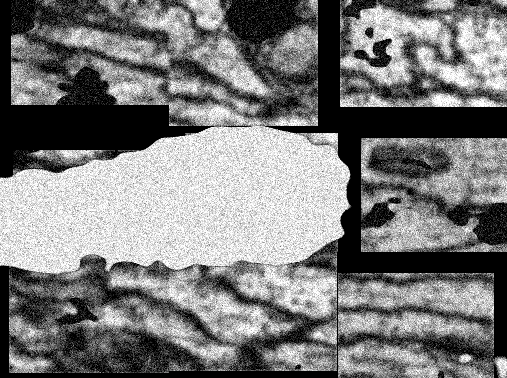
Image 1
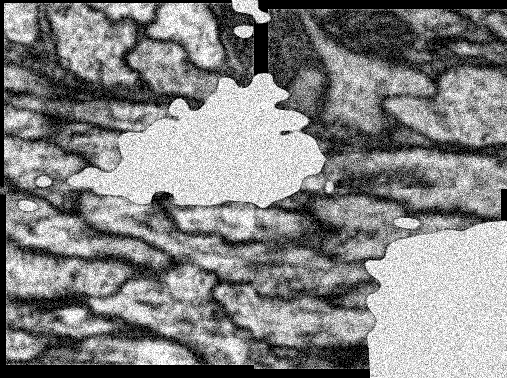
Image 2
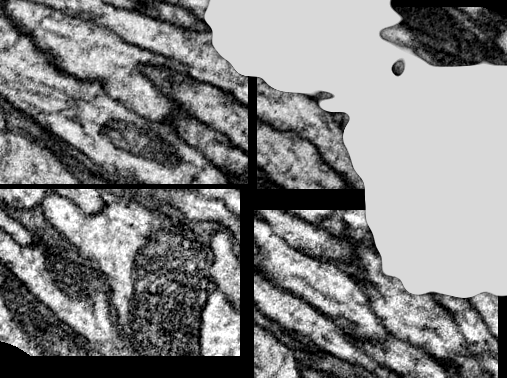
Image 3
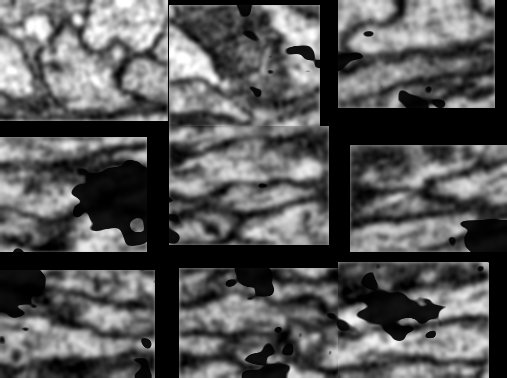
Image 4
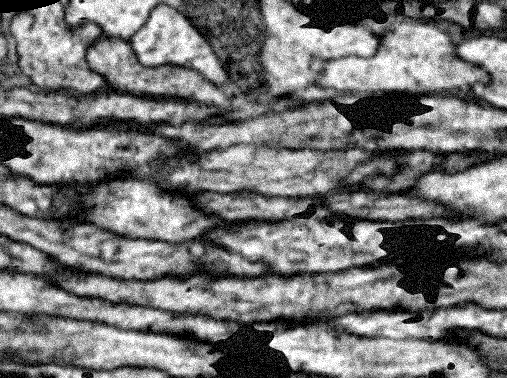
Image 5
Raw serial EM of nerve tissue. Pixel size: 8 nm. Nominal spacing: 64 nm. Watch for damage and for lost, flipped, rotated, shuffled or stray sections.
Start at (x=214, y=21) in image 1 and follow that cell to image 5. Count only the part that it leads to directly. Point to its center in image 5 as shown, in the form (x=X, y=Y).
(x=168, y=37)

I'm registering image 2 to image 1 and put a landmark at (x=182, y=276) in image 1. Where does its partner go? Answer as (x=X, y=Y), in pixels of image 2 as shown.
(x=170, y=307)

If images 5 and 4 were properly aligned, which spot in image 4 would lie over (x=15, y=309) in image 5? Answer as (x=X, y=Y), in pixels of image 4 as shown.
(x=66, y=358)

